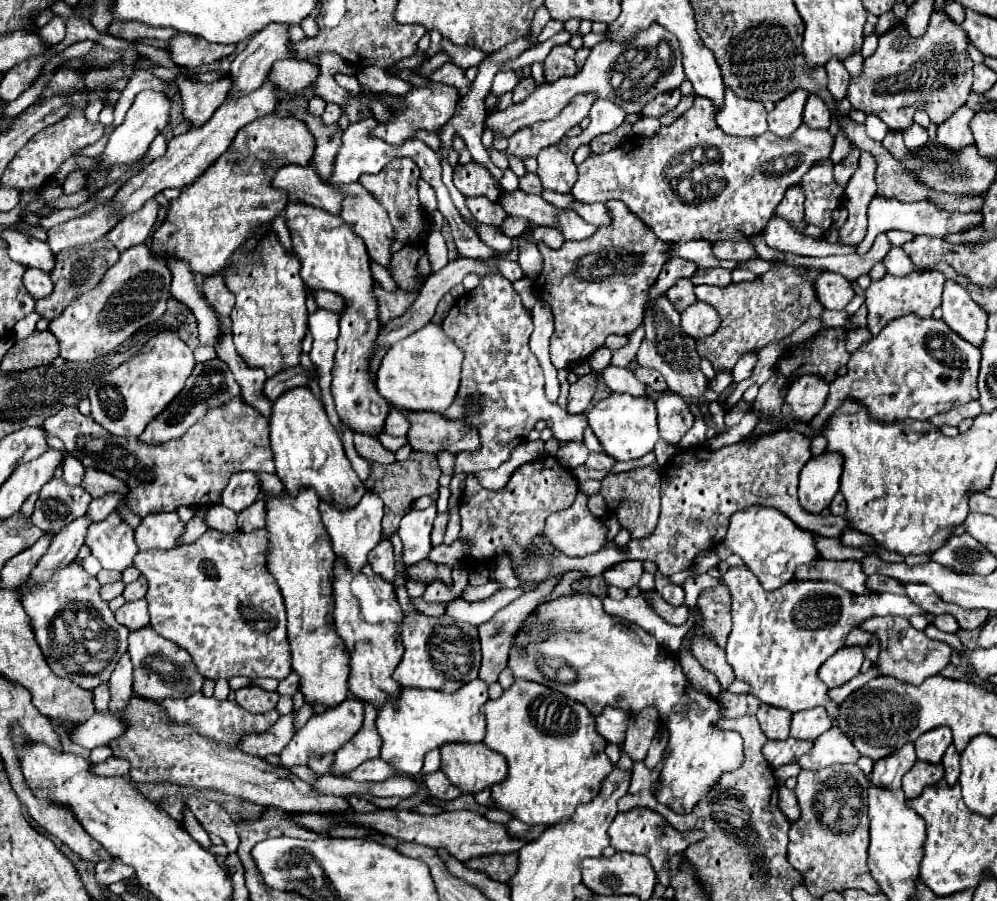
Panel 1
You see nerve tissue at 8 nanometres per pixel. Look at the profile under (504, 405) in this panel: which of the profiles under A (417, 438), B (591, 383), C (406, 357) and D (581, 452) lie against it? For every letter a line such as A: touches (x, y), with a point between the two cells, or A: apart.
A: touches (467, 426)
B: touches (575, 413)
C: touches (461, 363)
D: touches (572, 440)

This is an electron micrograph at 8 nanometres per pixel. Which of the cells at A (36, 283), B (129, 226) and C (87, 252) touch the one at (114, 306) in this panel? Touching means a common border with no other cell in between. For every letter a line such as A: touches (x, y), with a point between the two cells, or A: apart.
A: apart
B: touches (132, 246)
C: touches (87, 291)

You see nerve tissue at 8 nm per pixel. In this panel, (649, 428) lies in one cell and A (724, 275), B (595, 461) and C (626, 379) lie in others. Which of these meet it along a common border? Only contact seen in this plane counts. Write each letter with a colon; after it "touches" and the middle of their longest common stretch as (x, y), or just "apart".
A: apart
B: touches (610, 455)
C: touches (629, 393)

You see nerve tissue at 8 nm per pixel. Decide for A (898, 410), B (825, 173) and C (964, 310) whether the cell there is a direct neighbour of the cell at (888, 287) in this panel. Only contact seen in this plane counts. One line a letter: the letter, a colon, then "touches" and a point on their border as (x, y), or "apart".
A: touches (900, 316)
B: apart
C: touches (942, 292)

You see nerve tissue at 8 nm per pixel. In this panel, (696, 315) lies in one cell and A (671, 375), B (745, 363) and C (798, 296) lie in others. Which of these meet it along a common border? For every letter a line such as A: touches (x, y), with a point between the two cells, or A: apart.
A: touches (682, 328)
B: apart
C: touches (716, 311)

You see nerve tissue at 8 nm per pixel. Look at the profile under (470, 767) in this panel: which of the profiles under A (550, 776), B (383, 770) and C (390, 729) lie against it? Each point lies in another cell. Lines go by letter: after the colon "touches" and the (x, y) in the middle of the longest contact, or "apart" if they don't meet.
A: touches (503, 758)
B: apart
C: touches (460, 742)

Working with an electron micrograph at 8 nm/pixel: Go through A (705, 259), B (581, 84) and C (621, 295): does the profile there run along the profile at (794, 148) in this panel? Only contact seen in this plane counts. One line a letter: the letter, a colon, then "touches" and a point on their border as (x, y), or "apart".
A: touches (694, 240)
B: touches (645, 136)
C: touches (642, 221)

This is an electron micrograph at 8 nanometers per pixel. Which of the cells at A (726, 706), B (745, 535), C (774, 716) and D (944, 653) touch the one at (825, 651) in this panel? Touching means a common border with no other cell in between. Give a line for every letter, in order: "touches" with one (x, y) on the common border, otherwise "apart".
A: touches (754, 698)
B: touches (760, 581)
C: touches (777, 707)
D: touches (884, 616)

